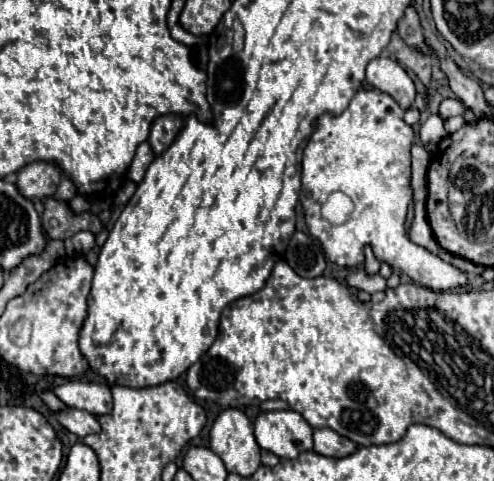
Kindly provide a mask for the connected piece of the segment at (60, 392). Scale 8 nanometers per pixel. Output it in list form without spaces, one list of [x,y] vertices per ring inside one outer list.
[[[67,382],[53,390],[69,408],[85,410],[93,416],[103,416],[111,412],[111,390],[105,384],[91,382]]]

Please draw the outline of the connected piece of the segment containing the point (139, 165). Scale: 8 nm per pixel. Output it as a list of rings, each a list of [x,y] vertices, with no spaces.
[[[146,142],[139,144],[139,148],[135,150],[135,158],[131,162],[131,168],[129,168],[129,176],[133,182],[141,182],[143,176],[145,176],[145,170],[147,166],[151,164],[153,160],[153,152],[151,152],[151,146]]]

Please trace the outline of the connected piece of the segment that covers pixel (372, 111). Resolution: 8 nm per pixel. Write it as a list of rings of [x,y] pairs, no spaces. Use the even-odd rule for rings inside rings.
[[[361,88],[347,110],[339,116],[323,114],[315,120],[315,132],[309,138],[309,144],[303,150],[303,170],[301,170],[301,194],[299,200],[305,210],[305,222],[309,234],[321,242],[321,248],[327,256],[327,260],[339,264],[339,266],[359,266],[365,262],[363,246],[371,244],[373,254],[379,262],[389,264],[393,270],[407,274],[411,280],[415,280],[421,286],[427,286],[431,290],[451,290],[457,286],[465,286],[467,276],[465,272],[457,270],[455,266],[439,260],[439,256],[427,252],[425,248],[413,244],[405,232],[405,216],[407,208],[413,200],[411,192],[411,154],[409,148],[413,144],[415,132],[413,126],[405,124],[403,110],[399,104],[385,92],[379,92],[375,88]],[[341,190],[355,202],[355,212],[351,214],[351,220],[341,226],[331,226],[321,218],[321,204],[325,198],[333,192]]]

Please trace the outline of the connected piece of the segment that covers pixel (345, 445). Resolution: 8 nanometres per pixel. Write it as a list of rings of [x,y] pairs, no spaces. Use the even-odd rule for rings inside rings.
[[[331,428],[315,430],[313,432],[313,440],[315,440],[315,448],[313,450],[319,452],[319,454],[323,454],[323,456],[331,456],[331,458],[349,456],[351,452],[355,452],[359,448],[353,440],[337,434],[337,432],[333,432]]]

